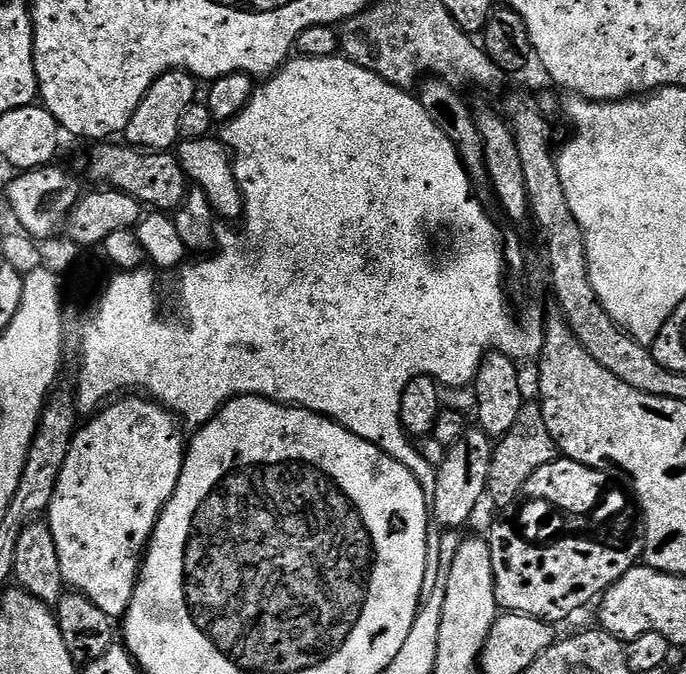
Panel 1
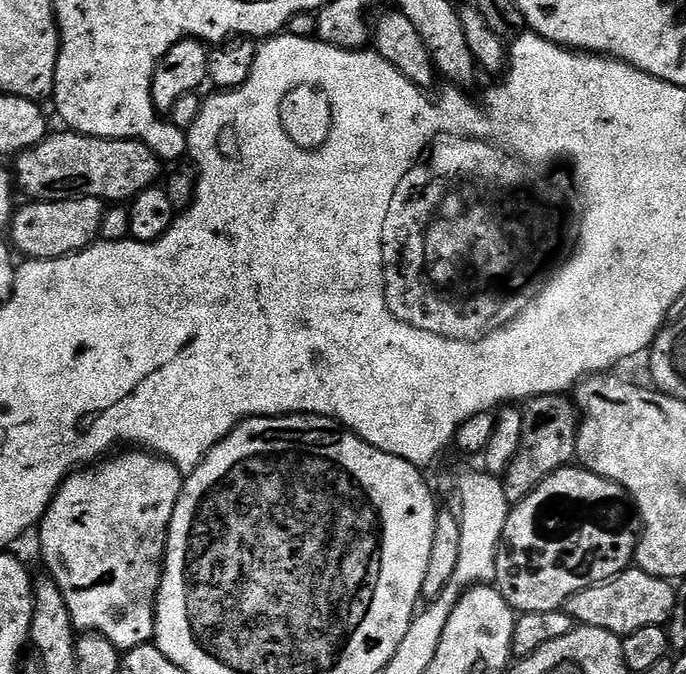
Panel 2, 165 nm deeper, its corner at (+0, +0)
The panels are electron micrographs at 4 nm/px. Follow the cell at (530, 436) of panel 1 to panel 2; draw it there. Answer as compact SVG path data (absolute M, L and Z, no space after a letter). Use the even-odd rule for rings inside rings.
M555 392L533 396L523 405L522 446L514 454L514 462L504 471L502 481L510 504L522 502L550 474L569 467L577 459L576 447L580 433L580 411L571 395Z

